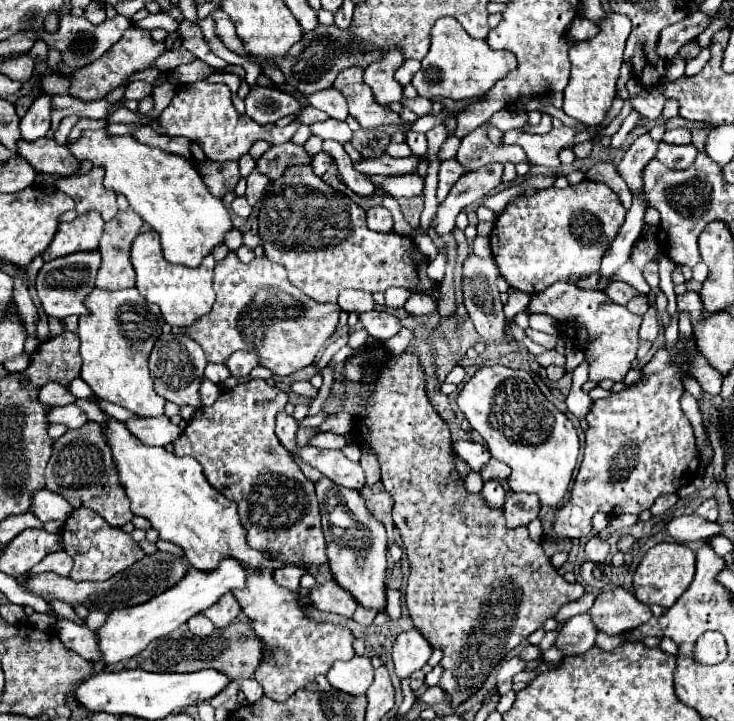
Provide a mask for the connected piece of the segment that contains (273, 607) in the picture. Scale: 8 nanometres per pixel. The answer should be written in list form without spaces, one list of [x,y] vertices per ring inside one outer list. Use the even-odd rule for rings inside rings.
[[[264,562],[260,574],[250,574],[246,586],[234,592],[244,614],[252,620],[254,632],[264,640],[264,660],[254,672],[256,682],[264,688],[268,698],[278,702],[288,700],[296,690],[312,682],[314,676],[326,674],[336,660],[354,658],[354,636],[344,626],[334,624],[316,624],[312,622],[302,606],[298,604],[298,594],[278,586],[272,578],[272,568]]]

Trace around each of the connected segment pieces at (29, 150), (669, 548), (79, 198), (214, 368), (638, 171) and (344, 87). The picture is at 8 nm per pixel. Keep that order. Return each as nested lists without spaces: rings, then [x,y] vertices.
[[[50,136],[38,138],[34,142],[28,142],[24,138],[18,140],[18,154],[32,164],[36,172],[42,174],[64,174],[70,176],[78,170],[80,162],[70,154],[66,146],[56,144]]]
[[[662,542],[662,544],[652,546],[634,572],[636,598],[648,606],[658,604],[662,608],[670,608],[690,586],[690,582],[694,578],[694,564],[696,564],[694,552],[684,544]]]
[[[92,168],[88,174],[58,180],[58,190],[74,198],[78,214],[96,210],[102,214],[104,222],[108,222],[116,216],[118,206],[116,206],[116,194],[108,192],[102,186],[102,178],[104,178],[104,170]]]
[[[208,364],[204,372],[204,378],[212,380],[214,384],[222,384],[228,376],[230,376],[230,370],[226,368],[226,364]]]
[[[642,134],[636,138],[636,142],[628,148],[622,162],[618,164],[618,172],[632,192],[642,192],[642,170],[656,156],[656,150],[658,142],[654,142],[650,134]]]
[[[352,66],[348,70],[342,70],[332,84],[348,100],[350,116],[356,118],[362,128],[376,128],[380,124],[404,124],[398,114],[388,112],[374,102],[372,90],[368,90],[362,80],[362,72],[364,70],[358,66]]]

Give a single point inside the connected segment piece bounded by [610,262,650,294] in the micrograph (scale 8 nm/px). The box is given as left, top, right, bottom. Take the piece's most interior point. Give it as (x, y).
(627, 273)

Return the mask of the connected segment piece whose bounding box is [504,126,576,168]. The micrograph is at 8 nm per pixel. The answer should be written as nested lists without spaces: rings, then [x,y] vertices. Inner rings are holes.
[[[566,126],[553,128],[552,132],[548,132],[544,136],[524,132],[524,130],[508,130],[508,132],[504,132],[504,144],[518,144],[520,148],[524,148],[528,160],[536,166],[556,168],[561,164],[558,160],[560,148],[568,146],[572,142],[574,134],[576,132]]]

